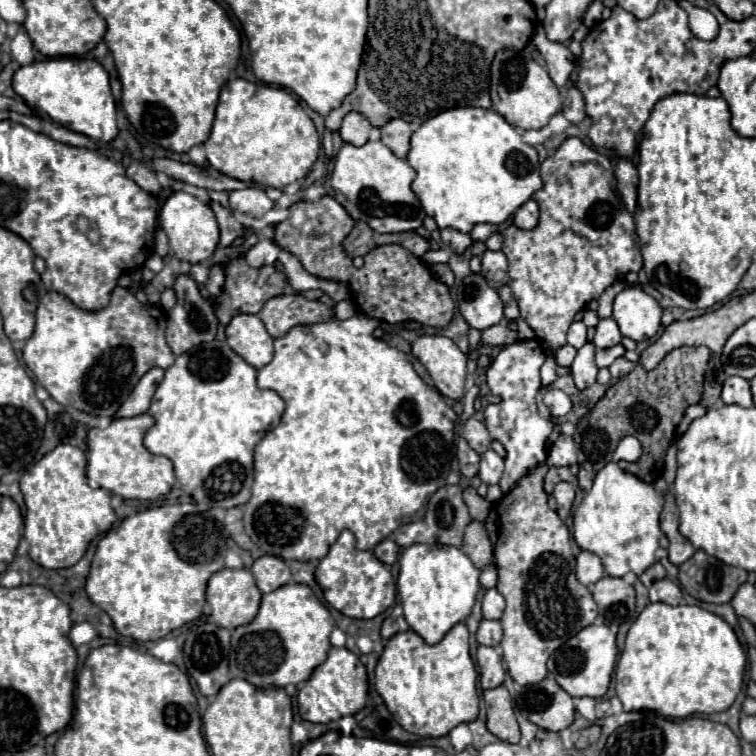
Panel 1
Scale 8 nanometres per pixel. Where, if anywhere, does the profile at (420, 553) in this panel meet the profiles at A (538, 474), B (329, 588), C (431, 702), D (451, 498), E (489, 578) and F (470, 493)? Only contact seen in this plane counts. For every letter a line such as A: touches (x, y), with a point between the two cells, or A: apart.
A: apart
B: touches (396, 590)
C: touches (440, 640)
D: touches (415, 543)
E: touches (478, 579)
F: apart

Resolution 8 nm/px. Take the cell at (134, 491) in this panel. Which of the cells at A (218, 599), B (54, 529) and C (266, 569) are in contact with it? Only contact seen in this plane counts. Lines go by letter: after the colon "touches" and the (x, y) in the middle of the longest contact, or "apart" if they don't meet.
A: apart
B: touches (88, 482)
C: apart

